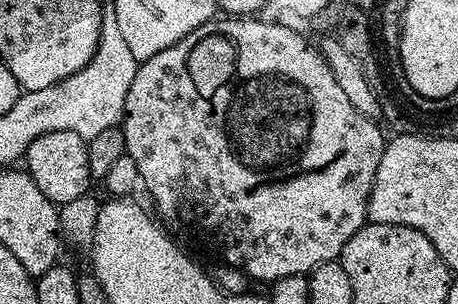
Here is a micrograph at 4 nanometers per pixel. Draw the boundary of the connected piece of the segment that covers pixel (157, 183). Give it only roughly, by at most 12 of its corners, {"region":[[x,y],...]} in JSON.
{"region":[[288,23],[137,64],[124,151],[253,282],[368,221],[386,137]]}

